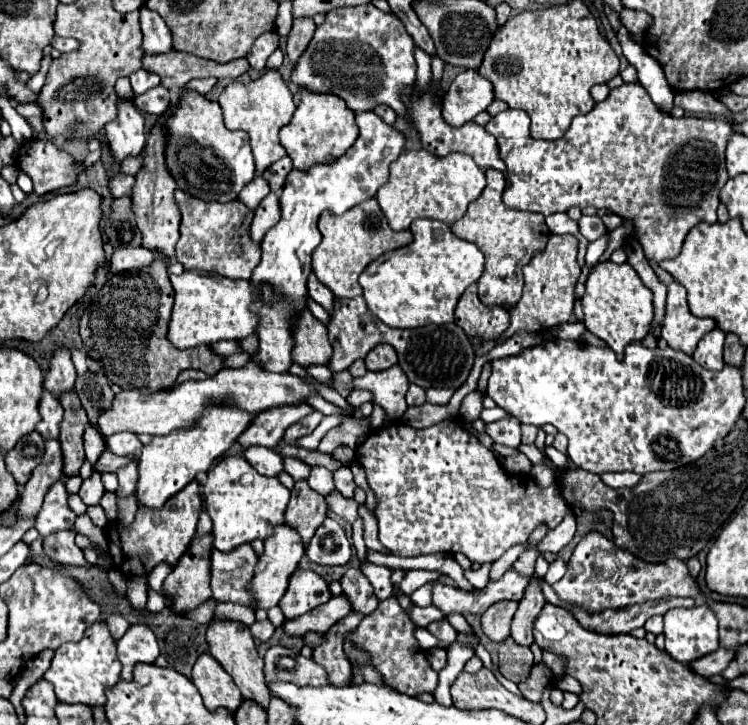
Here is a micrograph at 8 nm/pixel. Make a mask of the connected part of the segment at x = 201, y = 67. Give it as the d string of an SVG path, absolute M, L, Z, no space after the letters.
M166 52L166 54L146 54L142 60L144 68L156 72L162 78L162 86L166 88L184 88L192 78L238 78L240 74L248 72L250 64L246 58L218 64L206 62L204 58L194 58L194 54L186 52Z

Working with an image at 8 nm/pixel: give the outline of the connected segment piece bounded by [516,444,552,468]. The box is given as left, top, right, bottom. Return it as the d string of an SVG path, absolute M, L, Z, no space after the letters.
M520 444L516 450L518 450L518 452L522 452L524 456L528 456L528 458L530 458L534 464L548 462L548 466L552 468L552 462L550 462L550 460L548 460L548 458L546 458L546 456L544 456L544 454L542 454L542 452L540 452L540 450L534 446L534 444L530 444L530 446L528 446L528 444Z

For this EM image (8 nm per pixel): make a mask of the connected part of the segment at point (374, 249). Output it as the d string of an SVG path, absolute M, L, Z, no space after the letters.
M366 200L362 204L356 204L348 212L334 216L334 214L322 214L318 220L318 230L322 232L322 242L312 254L312 268L316 278L334 292L336 298L354 298L362 294L362 288L358 284L358 276L364 272L364 268L380 258L382 254L402 248L412 242L412 234L406 232L394 232L390 230L386 216L382 214L378 202Z

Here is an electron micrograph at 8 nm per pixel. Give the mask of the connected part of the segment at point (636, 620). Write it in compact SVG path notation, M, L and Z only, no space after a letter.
M544 580L540 582L540 590L542 590L548 604L562 606L562 608L570 610L574 614L574 618L586 630L594 630L594 632L600 632L600 634L626 634L634 628L644 626L644 622L654 614L662 616L672 608L690 608L690 606L694 606L692 598L662 598L662 600L654 600L654 602L632 604L632 606L626 606L622 610L604 610L600 614L598 612L588 614L586 610L580 610L578 606L562 602L558 598L558 594L552 590L552 586L546 584Z

